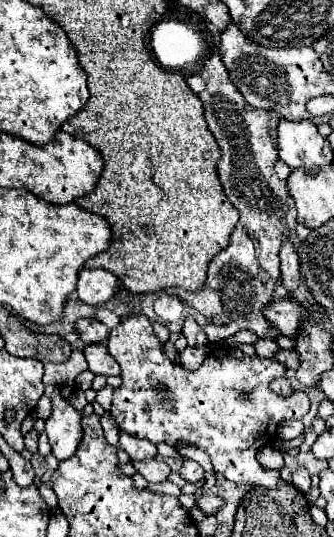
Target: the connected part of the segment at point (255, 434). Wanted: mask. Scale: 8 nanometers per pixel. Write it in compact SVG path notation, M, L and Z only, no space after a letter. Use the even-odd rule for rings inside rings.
M137 314L121 320L111 330L107 348L109 354L121 366L123 384L115 388L113 406L111 406L111 416L121 432L133 434L137 438L147 438L153 444L159 442L165 442L169 446L193 444L209 454L215 472L223 474L237 486L277 488L281 484L279 470L267 470L265 466L261 466L261 462L257 460L257 450L261 446L275 442L277 428L283 420L301 420L309 410L309 398L305 392L295 390L291 396L283 398L269 390L269 382L273 378L283 376L285 372L285 366L281 362L277 362L275 358L259 358L259 356L251 358L245 356L239 348L225 348L225 352L211 352L199 370L189 372L181 364L175 364L167 358L163 342L153 332L149 318ZM241 392L245 392L247 398L241 398Z

